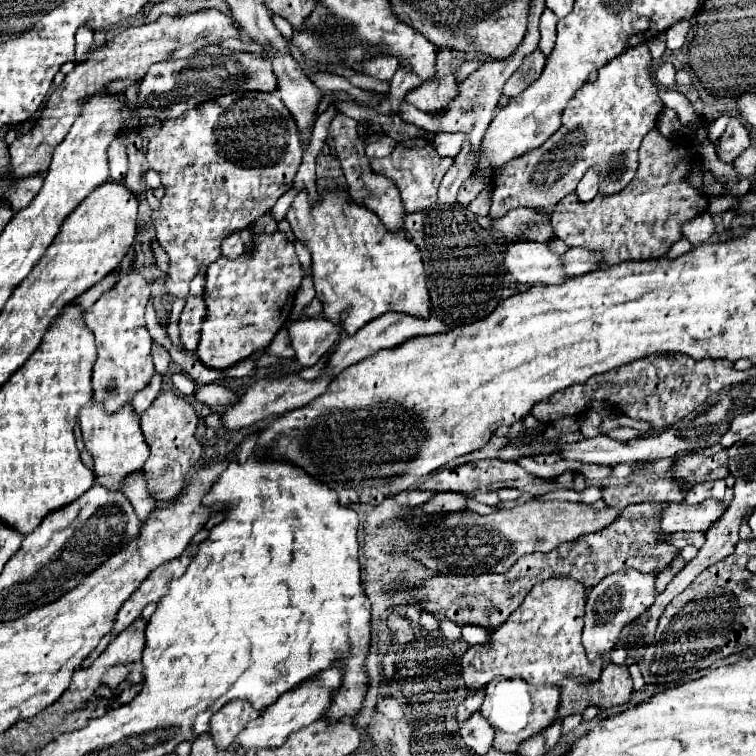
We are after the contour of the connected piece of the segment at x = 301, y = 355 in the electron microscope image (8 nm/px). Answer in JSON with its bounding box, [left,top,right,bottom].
[286,317,342,367]

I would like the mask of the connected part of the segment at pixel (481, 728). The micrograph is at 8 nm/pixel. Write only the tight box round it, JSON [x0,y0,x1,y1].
[458,713,494,755]

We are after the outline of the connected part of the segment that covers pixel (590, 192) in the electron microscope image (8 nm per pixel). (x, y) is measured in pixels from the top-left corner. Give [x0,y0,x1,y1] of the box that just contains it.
[576,167,600,201]

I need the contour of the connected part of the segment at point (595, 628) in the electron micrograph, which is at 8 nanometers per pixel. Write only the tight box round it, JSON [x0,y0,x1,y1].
[582,569,656,659]

